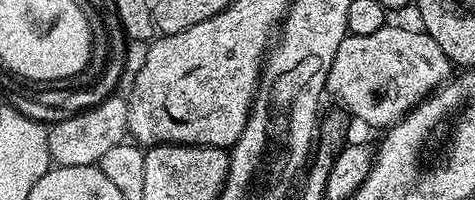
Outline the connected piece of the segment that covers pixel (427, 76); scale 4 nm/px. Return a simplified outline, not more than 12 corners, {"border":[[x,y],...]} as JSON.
{"border":[[422,29],[348,33],[325,88],[386,129],[448,79]]}

